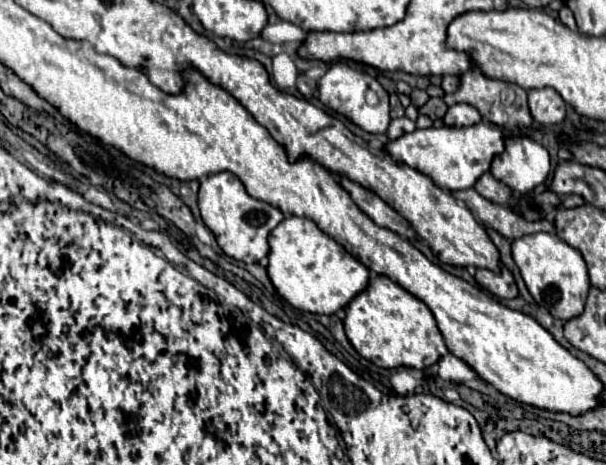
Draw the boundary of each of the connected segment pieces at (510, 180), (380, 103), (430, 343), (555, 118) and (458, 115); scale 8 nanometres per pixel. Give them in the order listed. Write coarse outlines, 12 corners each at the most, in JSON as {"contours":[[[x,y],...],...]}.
{"contours":[[[512,138],[490,172],[528,194],[550,176],[550,154]],[[334,62],[320,78],[324,106],[366,132],[390,126],[376,78]],[[386,276],[346,306],[346,336],[382,368],[448,354],[430,308]],[[552,88],[528,90],[528,106],[540,126],[558,124],[566,102]],[[464,102],[450,106],[446,126],[472,126],[482,120],[478,110]]]}

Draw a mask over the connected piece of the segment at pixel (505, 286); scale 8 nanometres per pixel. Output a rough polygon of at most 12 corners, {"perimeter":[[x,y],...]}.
{"perimeter":[[504,264],[500,272],[480,268],[480,288],[498,298],[518,296],[516,280]]}

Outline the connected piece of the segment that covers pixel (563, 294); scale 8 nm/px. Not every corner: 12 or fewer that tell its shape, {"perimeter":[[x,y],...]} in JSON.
{"perimeter":[[538,232],[514,240],[528,292],[554,318],[582,314],[578,250]]}

